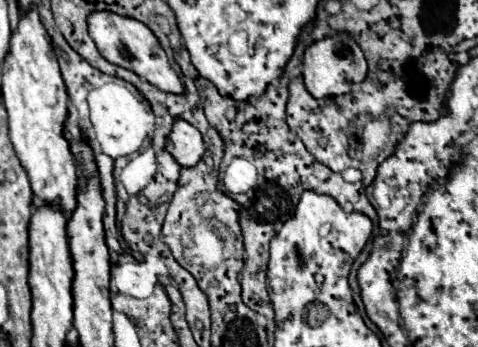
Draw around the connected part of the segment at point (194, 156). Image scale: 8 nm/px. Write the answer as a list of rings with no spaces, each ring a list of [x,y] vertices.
[[[178,119],[166,141],[166,149],[180,167],[192,167],[200,161],[206,147],[202,141],[202,133],[190,123]]]

